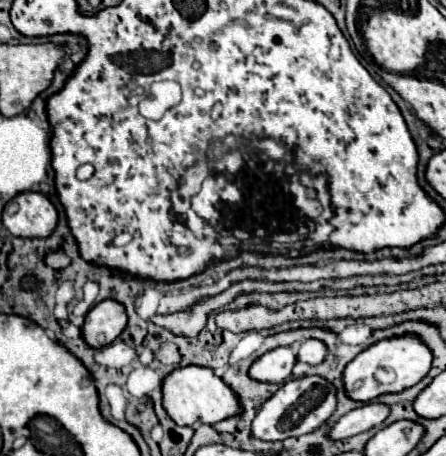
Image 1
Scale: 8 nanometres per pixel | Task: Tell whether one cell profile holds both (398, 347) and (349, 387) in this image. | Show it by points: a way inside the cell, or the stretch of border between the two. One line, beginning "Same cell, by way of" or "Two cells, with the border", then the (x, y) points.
Same cell, by way of (349, 382)

